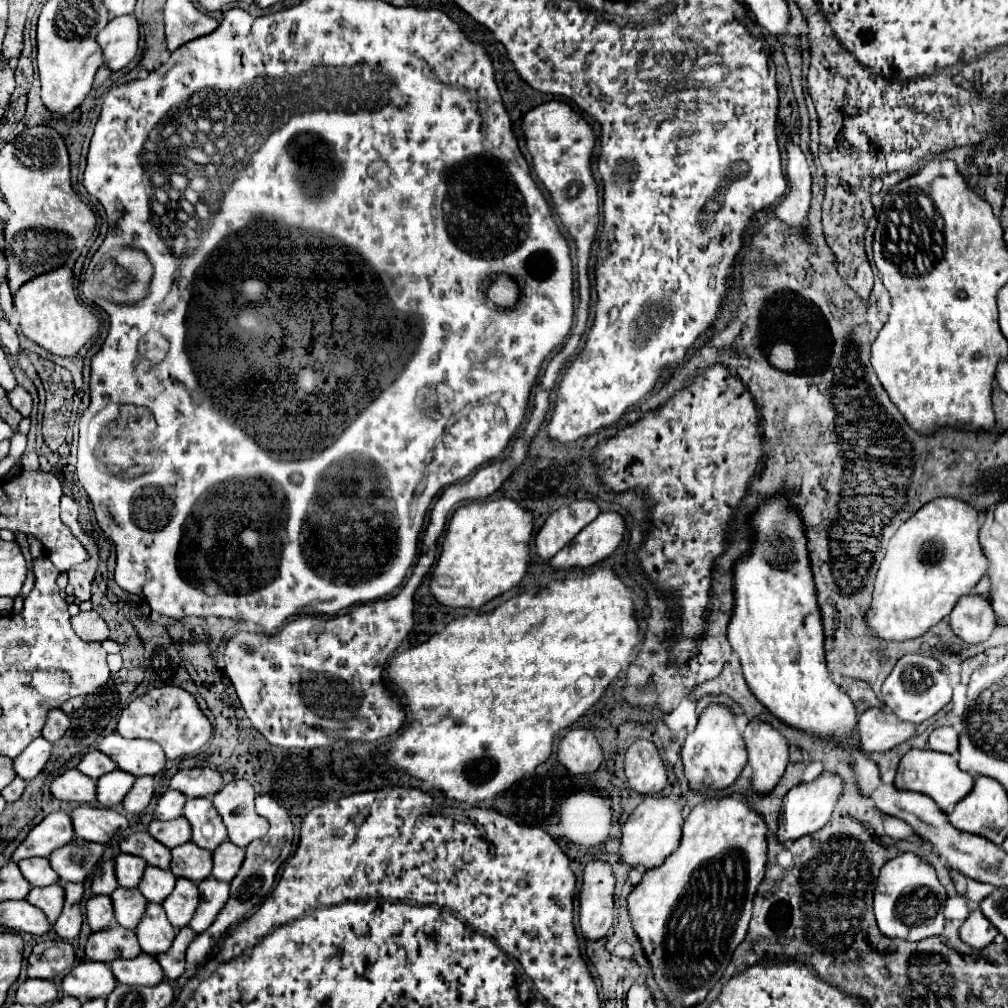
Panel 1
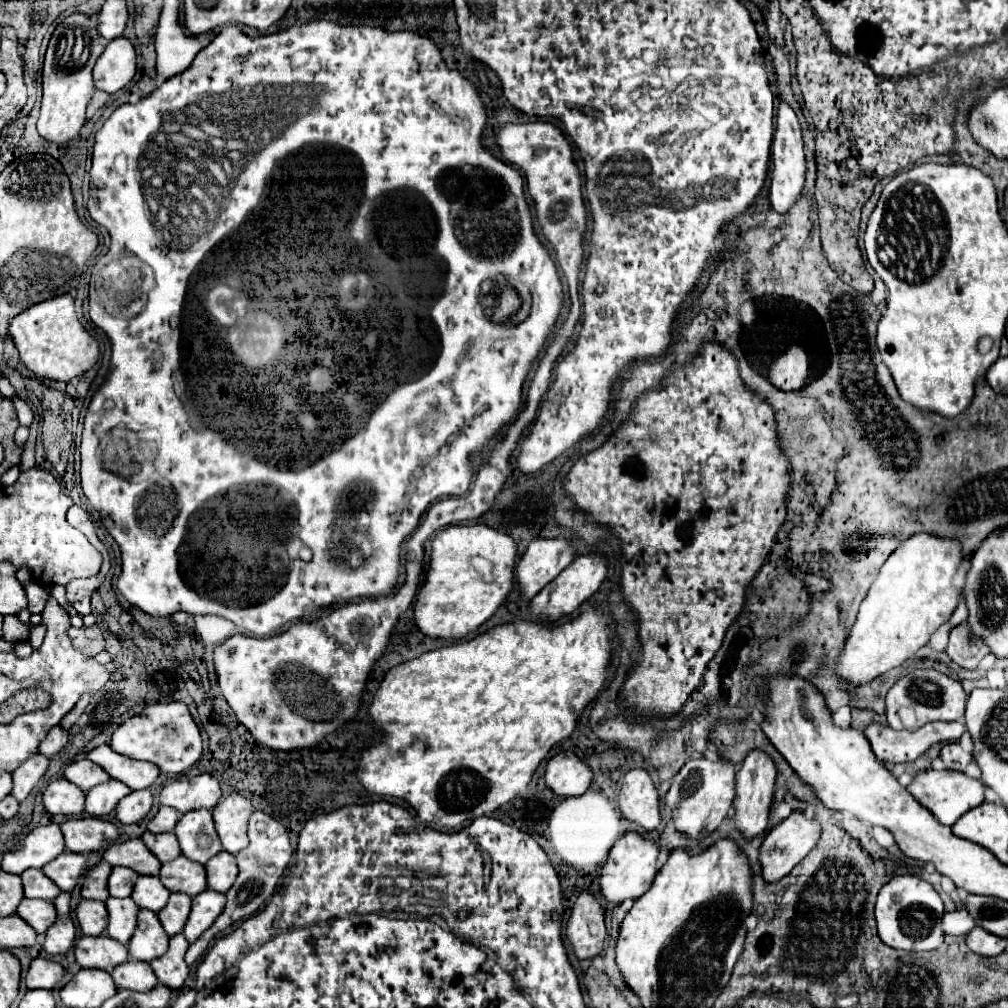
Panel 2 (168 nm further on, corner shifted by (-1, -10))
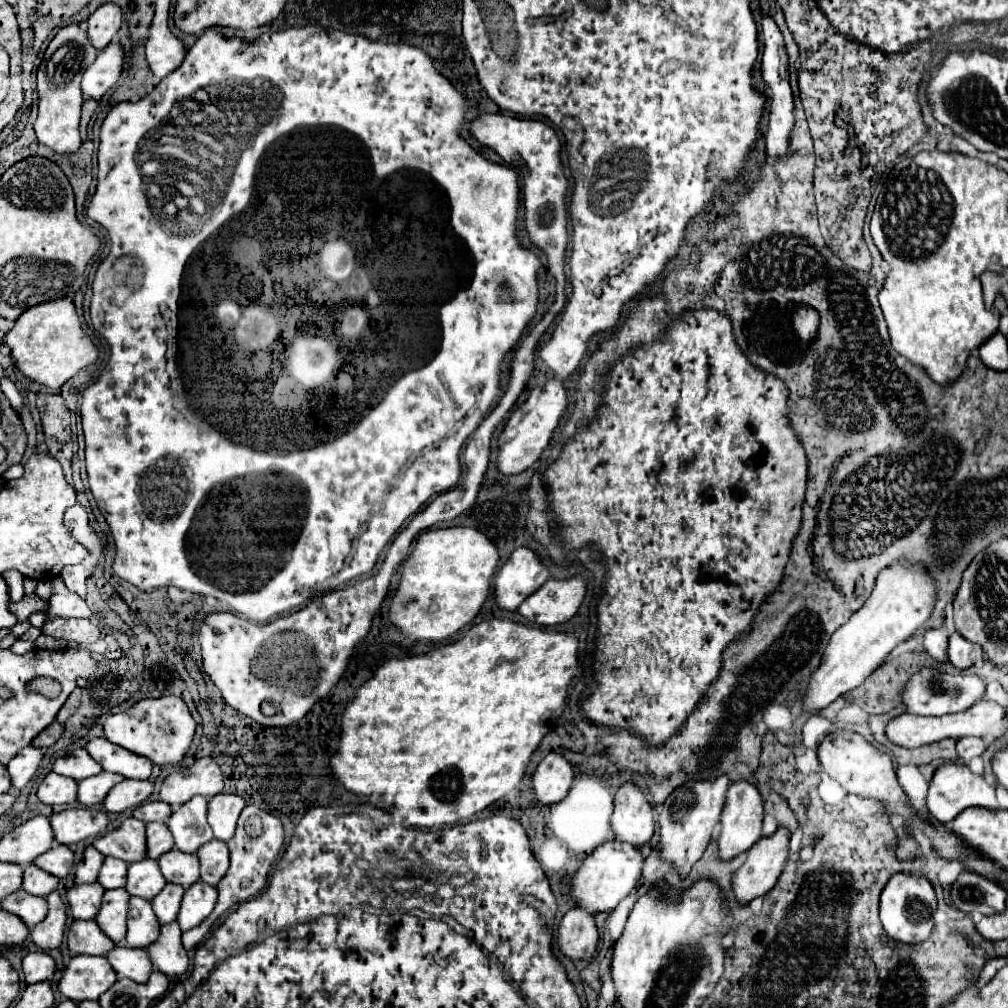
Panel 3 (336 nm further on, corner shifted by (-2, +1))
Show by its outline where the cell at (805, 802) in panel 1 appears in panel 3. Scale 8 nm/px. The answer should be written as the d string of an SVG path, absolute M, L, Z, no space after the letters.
M778 827L774 835L756 841L748 851L746 863L734 873L732 889L736 899L740 903L750 903L760 895L766 895L788 863L788 851L790 831L786 831L786 827Z

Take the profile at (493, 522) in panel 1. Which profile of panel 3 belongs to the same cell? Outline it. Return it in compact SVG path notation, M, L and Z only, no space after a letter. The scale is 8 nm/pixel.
M442 527L422 533L412 555L402 565L402 581L398 585L398 591L392 595L390 621L408 637L422 641L440 641L458 633L462 627L474 621L484 601L488 599L498 561L500 555L496 545L474 527Z

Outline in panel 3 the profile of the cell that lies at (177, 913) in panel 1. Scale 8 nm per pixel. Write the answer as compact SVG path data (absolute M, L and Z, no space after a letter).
M168 883L154 899L152 899L152 909L162 925L176 921L176 915L180 911L184 887L182 885L172 885Z

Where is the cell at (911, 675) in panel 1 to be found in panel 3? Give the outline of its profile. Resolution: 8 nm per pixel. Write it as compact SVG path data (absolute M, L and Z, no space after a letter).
M922 667L906 681L902 689L902 703L906 713L914 715L946 715L958 713L972 707L978 699L984 697L984 681L976 675L950 675L934 667Z

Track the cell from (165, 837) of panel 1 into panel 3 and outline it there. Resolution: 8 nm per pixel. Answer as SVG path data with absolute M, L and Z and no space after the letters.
M146 823L146 841L150 859L158 859L166 851L174 849L174 839L166 823Z

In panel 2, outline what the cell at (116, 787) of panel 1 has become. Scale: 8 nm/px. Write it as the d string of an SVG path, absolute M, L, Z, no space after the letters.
M109 780L103 782L95 788L91 788L85 796L85 812L89 816L107 816L115 810L115 806L119 804L121 798L125 798L131 790L117 782L117 780Z

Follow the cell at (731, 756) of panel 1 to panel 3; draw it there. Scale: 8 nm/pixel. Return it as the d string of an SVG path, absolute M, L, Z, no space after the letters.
M718 775L712 781L698 781L698 783L684 783L676 787L668 799L662 803L660 809L660 855L670 861L682 877L690 873L690 867L702 857L708 841L712 839L714 827L722 813L722 803L726 799L726 789L730 781L726 775Z

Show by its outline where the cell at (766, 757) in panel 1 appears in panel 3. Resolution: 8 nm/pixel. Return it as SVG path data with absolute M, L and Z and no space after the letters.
M748 781L730 783L726 793L726 805L720 817L720 825L722 825L722 831L718 837L720 859L734 859L736 855L748 851L762 837L762 817L764 817L764 799L760 791Z

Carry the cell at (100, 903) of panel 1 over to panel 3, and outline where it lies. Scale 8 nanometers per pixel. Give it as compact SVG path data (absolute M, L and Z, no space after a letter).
M100 883L74 885L68 889L68 903L74 919L96 919L98 907L102 907L104 887Z

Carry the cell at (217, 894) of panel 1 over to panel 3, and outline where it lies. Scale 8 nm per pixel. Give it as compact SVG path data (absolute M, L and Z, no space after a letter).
M198 881L190 889L186 889L186 895L182 899L182 907L178 913L180 929L188 931L188 929L196 927L198 923L202 923L202 919L206 919L212 913L212 909L216 907L216 899L218 899L216 887L206 885L202 881Z

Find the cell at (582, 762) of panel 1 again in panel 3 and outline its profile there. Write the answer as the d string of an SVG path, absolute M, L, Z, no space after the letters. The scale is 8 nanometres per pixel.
M548 753L540 761L532 781L538 803L552 805L562 801L568 795L572 781L574 781L574 767L570 765L570 761L564 759L560 753Z

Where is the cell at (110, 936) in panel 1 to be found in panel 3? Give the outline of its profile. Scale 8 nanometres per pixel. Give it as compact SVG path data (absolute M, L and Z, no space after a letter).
M74 921L68 931L68 947L72 955L106 955L116 943L102 935L94 921Z

